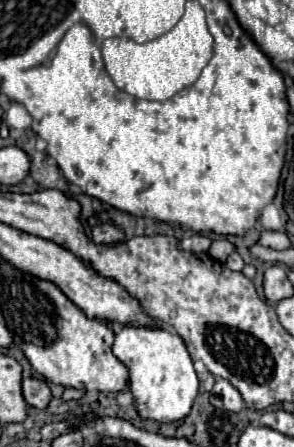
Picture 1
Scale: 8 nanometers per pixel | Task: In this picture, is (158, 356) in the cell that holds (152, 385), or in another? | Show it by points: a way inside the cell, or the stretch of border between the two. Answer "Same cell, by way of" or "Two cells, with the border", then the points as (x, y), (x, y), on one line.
Same cell, by way of (147, 383)

